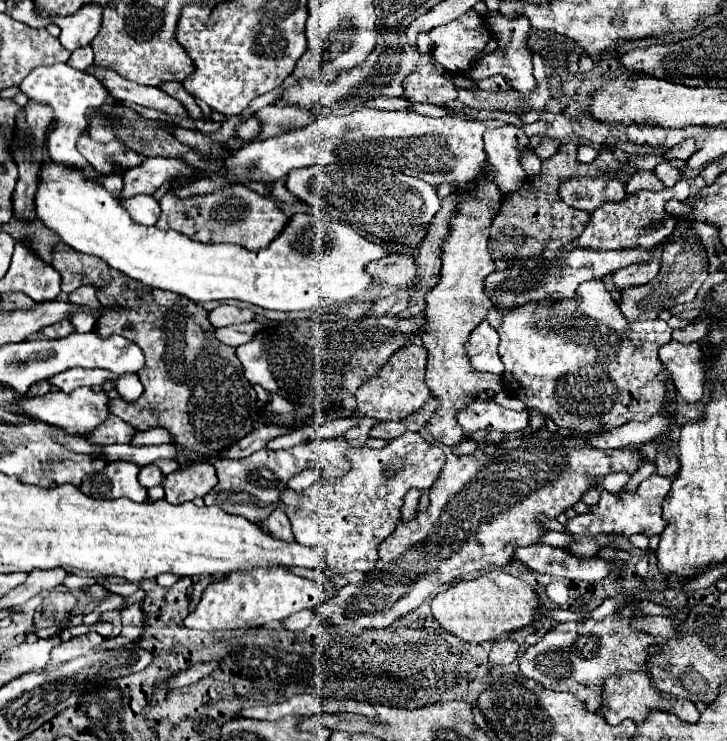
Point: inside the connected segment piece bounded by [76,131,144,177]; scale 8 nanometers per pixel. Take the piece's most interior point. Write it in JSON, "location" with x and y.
{"location":[106,158]}

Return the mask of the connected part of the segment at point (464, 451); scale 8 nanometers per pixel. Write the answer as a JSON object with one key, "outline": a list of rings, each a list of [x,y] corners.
{"outline":[[[462,440],[460,443],[452,447],[452,452],[455,455],[469,455],[478,448],[478,444],[472,440]]]}

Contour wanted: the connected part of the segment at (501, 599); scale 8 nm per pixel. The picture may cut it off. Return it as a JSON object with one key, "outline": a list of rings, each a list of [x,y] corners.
{"outline":[[[490,571],[478,579],[462,581],[432,599],[432,615],[442,629],[472,645],[496,641],[500,635],[530,627],[534,621],[538,621],[538,607],[540,597],[534,587],[504,571]]]}

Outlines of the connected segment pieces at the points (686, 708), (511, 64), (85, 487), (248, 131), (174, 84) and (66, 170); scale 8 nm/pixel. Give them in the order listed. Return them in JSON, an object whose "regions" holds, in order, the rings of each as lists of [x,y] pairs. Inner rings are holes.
{"regions":[[[[642,671],[642,673],[620,673],[620,677],[610,677],[608,683],[604,683],[604,701],[600,707],[602,717],[610,723],[610,725],[618,725],[624,719],[632,719],[634,723],[642,723],[650,711],[660,709],[666,713],[672,713],[676,717],[680,717],[686,723],[698,723],[700,719],[700,711],[696,709],[694,703],[690,701],[672,701],[672,697],[664,697],[660,691],[656,691],[650,683],[650,677]]],[[[490,11],[486,13],[486,23],[488,23],[488,31],[496,37],[498,41],[498,49],[496,53],[490,53],[486,57],[482,57],[480,61],[476,61],[470,71],[468,71],[468,77],[474,79],[474,81],[482,81],[486,77],[492,77],[492,75],[504,75],[512,81],[512,85],[518,89],[518,91],[532,91],[536,87],[536,79],[532,77],[532,55],[526,47],[526,41],[528,41],[528,31],[530,31],[530,21],[528,17],[524,15],[518,15],[514,19],[508,19],[504,17],[500,11]]],[[[126,461],[108,463],[102,471],[84,477],[80,491],[94,499],[120,499],[126,497],[130,501],[146,501],[146,489],[138,483],[140,467]]],[[[252,113],[242,123],[236,125],[236,137],[244,139],[244,141],[254,141],[260,137],[260,129],[262,129],[262,123],[256,117],[256,113]]],[[[168,81],[168,83],[160,85],[160,89],[166,91],[168,95],[172,95],[174,99],[192,99],[192,95],[190,95],[190,93],[184,89],[184,85],[178,83],[178,81]]],[[[46,149],[44,157],[38,163],[40,171],[38,171],[38,189],[34,195],[34,205],[38,221],[44,227],[54,231],[74,251],[100,257],[112,269],[148,287],[174,291],[196,303],[238,299],[276,311],[320,311],[324,307],[330,307],[338,301],[344,301],[346,297],[354,297],[360,291],[372,287],[374,285],[372,277],[364,273],[366,263],[388,255],[386,249],[382,249],[378,243],[360,237],[348,225],[330,223],[324,221],[320,215],[312,213],[294,215],[286,225],[284,233],[280,233],[280,237],[276,237],[276,241],[272,241],[270,247],[260,251],[248,251],[242,249],[240,245],[204,245],[176,231],[162,231],[158,227],[144,227],[134,223],[128,211],[98,181],[88,179],[78,167],[54,161],[52,157],[46,155]]]]}

